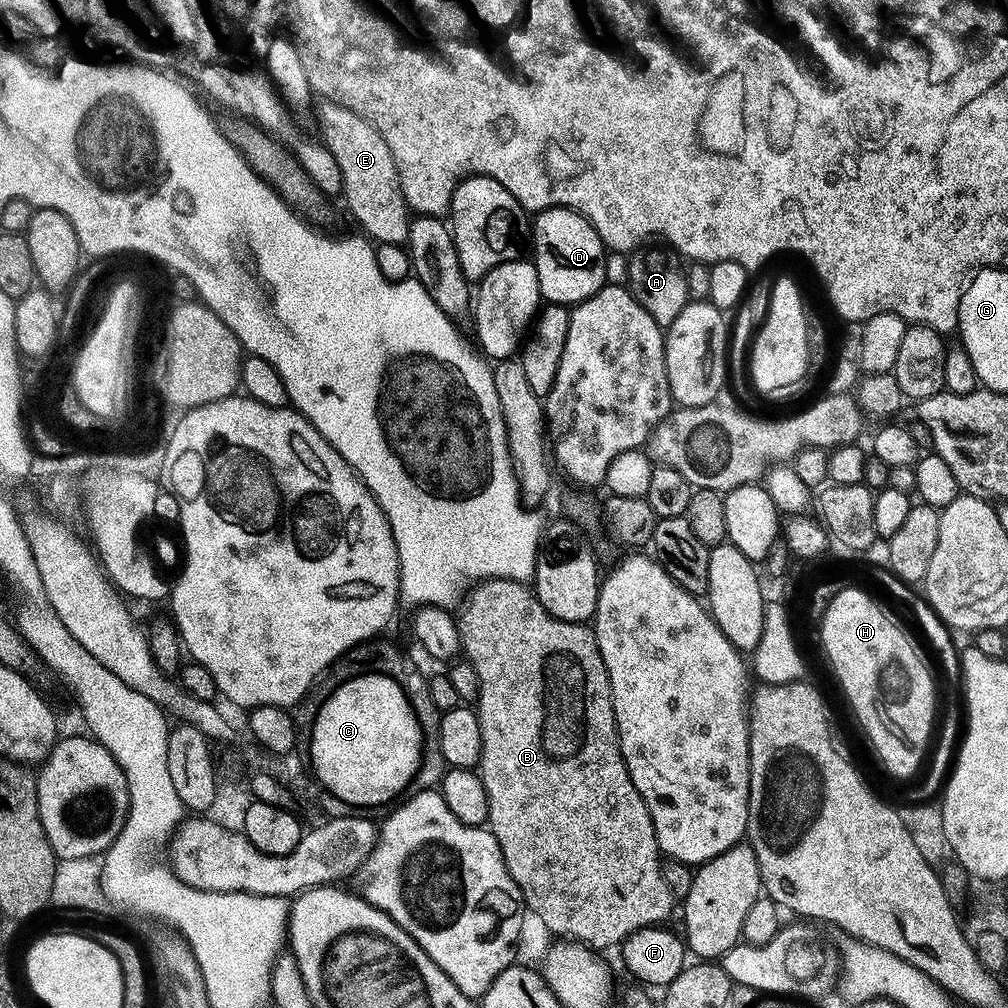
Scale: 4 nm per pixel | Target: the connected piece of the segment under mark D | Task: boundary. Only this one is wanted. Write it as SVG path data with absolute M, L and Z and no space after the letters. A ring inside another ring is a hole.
M544 208L532 220L532 265L538 270L541 297L549 305L580 306L605 287L606 249L594 226L582 214L569 208Z

